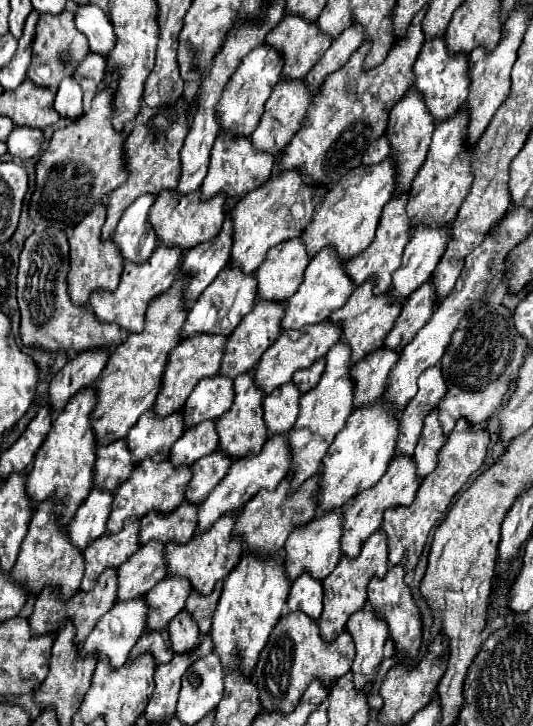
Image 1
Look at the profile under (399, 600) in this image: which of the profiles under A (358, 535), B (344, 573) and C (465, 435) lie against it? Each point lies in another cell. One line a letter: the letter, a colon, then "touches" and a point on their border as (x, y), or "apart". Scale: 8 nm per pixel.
A: apart
B: touches (371, 580)
C: touches (402, 565)

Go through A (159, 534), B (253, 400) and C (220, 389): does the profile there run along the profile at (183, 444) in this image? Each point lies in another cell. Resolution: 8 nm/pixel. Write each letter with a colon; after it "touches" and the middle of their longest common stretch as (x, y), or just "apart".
A: apart
B: touches (216, 433)
C: touches (200, 423)

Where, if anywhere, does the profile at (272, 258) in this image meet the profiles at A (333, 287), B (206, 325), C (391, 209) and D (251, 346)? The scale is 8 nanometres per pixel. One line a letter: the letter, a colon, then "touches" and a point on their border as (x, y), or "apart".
A: touches (300, 282)
B: touches (256, 285)
C: apart
D: touches (270, 301)

